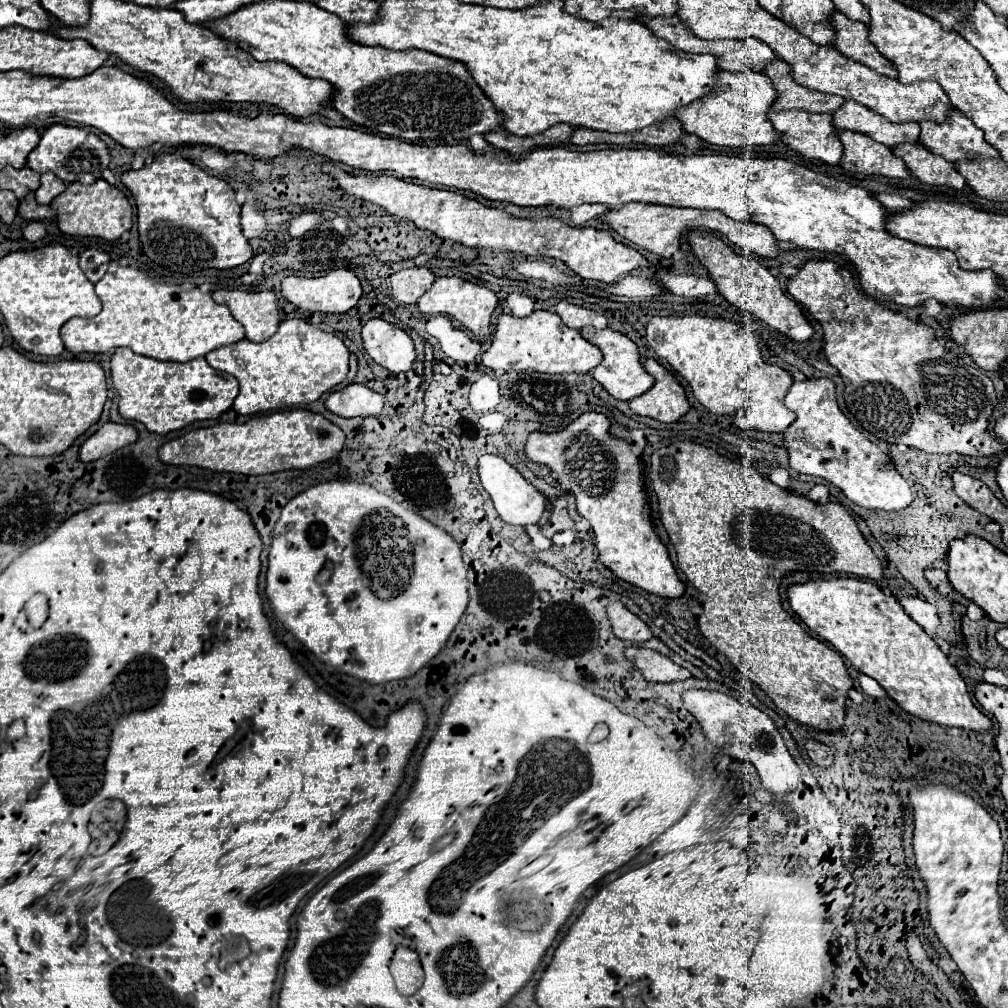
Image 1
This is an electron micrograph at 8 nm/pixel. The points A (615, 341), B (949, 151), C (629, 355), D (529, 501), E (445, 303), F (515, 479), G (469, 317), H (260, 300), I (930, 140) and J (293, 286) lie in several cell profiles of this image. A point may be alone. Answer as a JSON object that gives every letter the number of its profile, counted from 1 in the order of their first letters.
{"A":1,"B":2,"C":1,"D":3,"E":4,"F":3,"G":4,"H":5,"I":2,"J":6}

